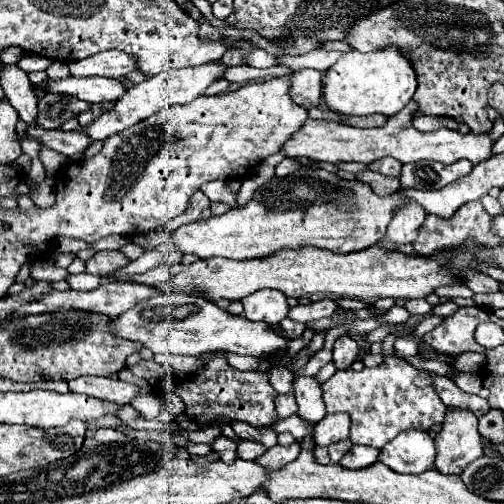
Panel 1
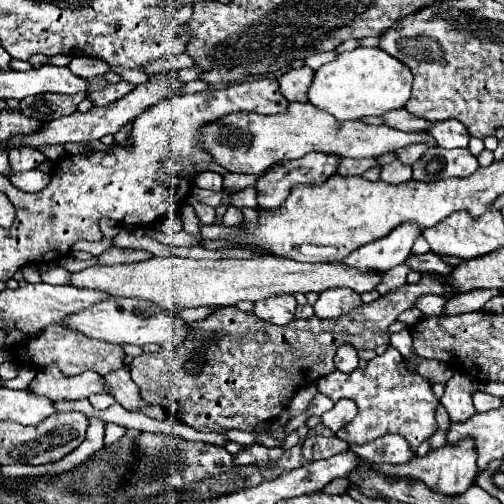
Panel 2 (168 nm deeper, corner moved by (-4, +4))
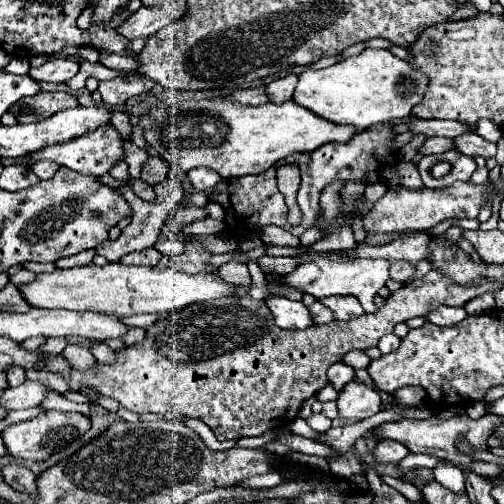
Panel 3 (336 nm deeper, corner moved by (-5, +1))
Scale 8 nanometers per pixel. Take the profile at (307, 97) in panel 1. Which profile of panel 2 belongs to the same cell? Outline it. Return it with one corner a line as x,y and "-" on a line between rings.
300,67
300,69
290,69
284,73
278,83
280,83
280,93
288,101
300,101
308,103
308,89
312,85
314,71
310,67

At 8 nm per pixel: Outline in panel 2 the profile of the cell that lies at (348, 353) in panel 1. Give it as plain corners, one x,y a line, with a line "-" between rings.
340,345
334,357
334,365
338,371
352,373
358,367
358,351
352,349
352,345

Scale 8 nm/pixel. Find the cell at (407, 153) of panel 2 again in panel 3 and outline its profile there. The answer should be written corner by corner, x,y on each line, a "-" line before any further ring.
433,136
433,138
427,138
427,142
421,146
421,154
441,154
441,152
447,152
451,148
453,148
451,138

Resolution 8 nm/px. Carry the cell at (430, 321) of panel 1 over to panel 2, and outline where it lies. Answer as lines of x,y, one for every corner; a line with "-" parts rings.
472,289
468,293
458,293
454,297
450,297
444,305
444,315
460,315
460,313
468,313
468,311
480,311
482,305
496,297
500,291
490,291
490,289

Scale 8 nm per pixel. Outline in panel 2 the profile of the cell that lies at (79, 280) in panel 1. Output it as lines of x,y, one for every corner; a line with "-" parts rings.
54,267
48,273
42,273
42,281
52,283
52,285
62,285
62,283
70,283
70,271
66,271
64,267

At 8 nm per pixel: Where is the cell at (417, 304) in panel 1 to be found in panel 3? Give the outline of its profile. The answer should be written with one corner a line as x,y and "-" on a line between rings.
439,306
437,310
427,314
427,320
437,326
451,326
459,324
463,318
467,318
465,308
451,308
451,306

